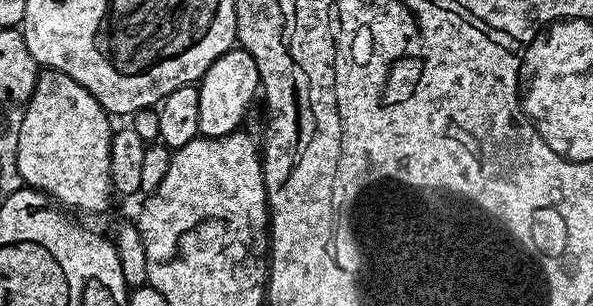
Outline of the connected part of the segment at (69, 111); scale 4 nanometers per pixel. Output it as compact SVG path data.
M41 68L32 97L23 106L22 113L24 118L16 133L16 163L22 167L23 184L47 193L65 210L106 212L114 196L110 175L114 125L108 122L108 110L100 106L86 87L74 83L70 75Z

